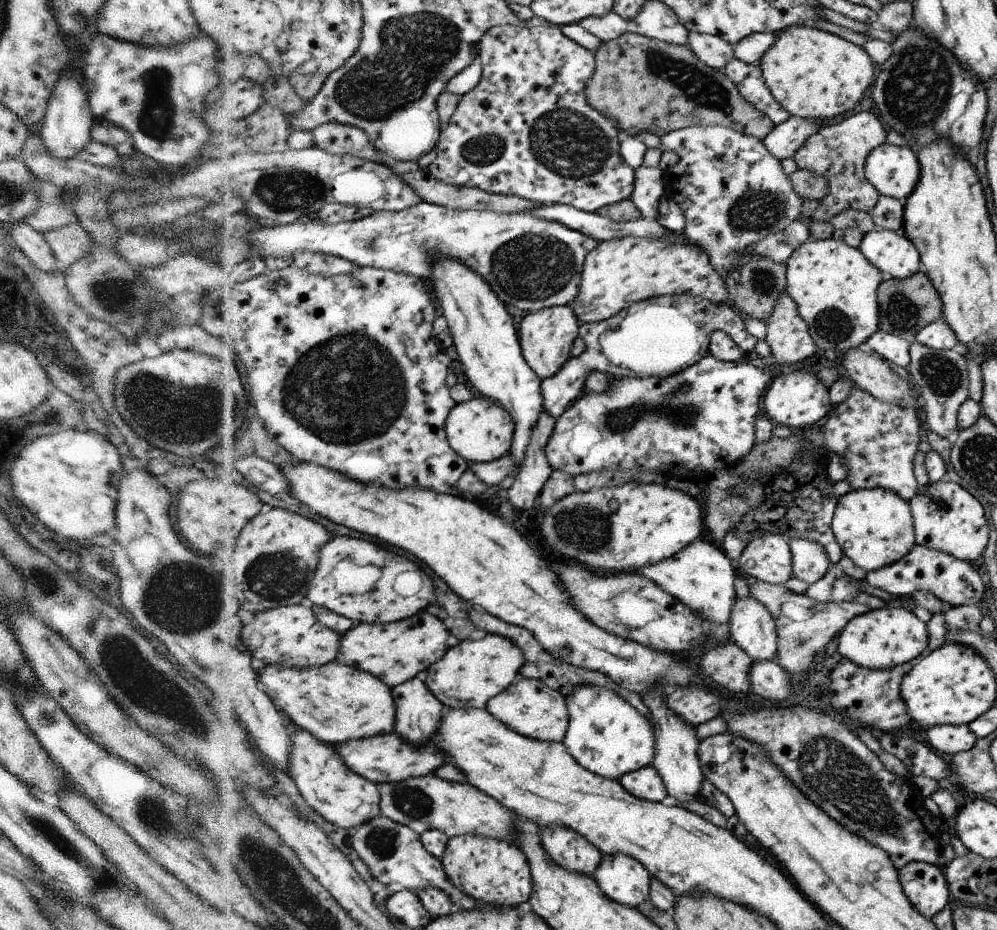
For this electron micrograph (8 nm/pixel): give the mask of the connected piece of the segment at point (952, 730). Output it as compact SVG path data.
M938 725L926 731L929 746L948 759L970 750L978 739L969 725Z

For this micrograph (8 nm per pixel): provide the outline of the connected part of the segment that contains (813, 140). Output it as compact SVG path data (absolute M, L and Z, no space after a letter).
M862 111L848 116L838 124L824 124L796 151L793 159L798 168L824 176L830 187L830 192L820 201L817 211L809 219L811 238L832 239L832 217L843 210L854 209L869 213L876 206L881 194L865 175L865 164L870 152L887 142L887 133L888 128L878 116L870 111Z

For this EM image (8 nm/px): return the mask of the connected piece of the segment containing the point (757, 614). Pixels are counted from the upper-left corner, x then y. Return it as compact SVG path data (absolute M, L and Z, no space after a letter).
M752 595L737 600L730 618L730 636L753 661L776 660L778 637L774 619Z

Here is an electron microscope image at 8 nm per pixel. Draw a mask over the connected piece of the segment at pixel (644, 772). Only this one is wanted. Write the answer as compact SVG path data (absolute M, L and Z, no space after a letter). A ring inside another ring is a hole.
M652 765L621 776L621 784L635 797L661 803L669 795L660 773Z

